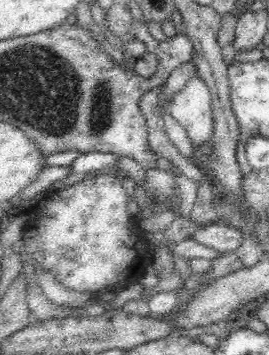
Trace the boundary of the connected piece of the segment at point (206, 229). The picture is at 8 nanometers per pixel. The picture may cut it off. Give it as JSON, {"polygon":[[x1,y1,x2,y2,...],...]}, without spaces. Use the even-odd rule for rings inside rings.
{"polygon":[[209,222,199,225,195,232,191,232,191,239,207,248,213,248,221,254,230,253,238,248,243,238,243,233,233,226,219,226]]}

